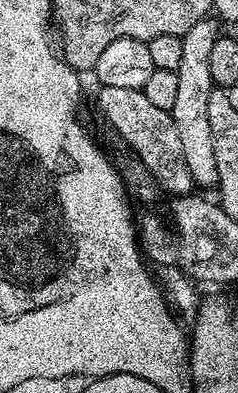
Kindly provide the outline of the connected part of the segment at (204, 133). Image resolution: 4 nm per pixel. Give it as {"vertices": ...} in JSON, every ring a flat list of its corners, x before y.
{"vertices":[[206,17,195,24,187,34,181,37,184,44,180,52,180,68,178,69,178,89,176,104,169,110,176,124,176,133,180,139,180,149,184,152,184,161,188,163,188,172,192,174,195,187,217,187,216,152,212,152,212,132,208,125,208,96,216,89,212,80,212,72,208,59,212,52,212,44,220,37,219,23,213,17]]}

